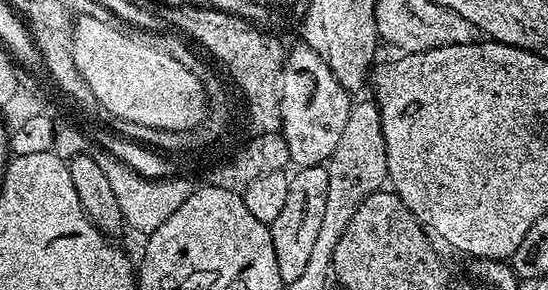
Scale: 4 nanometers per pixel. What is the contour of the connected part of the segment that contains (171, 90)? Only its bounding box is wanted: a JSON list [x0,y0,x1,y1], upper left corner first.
[73,16,207,133]

